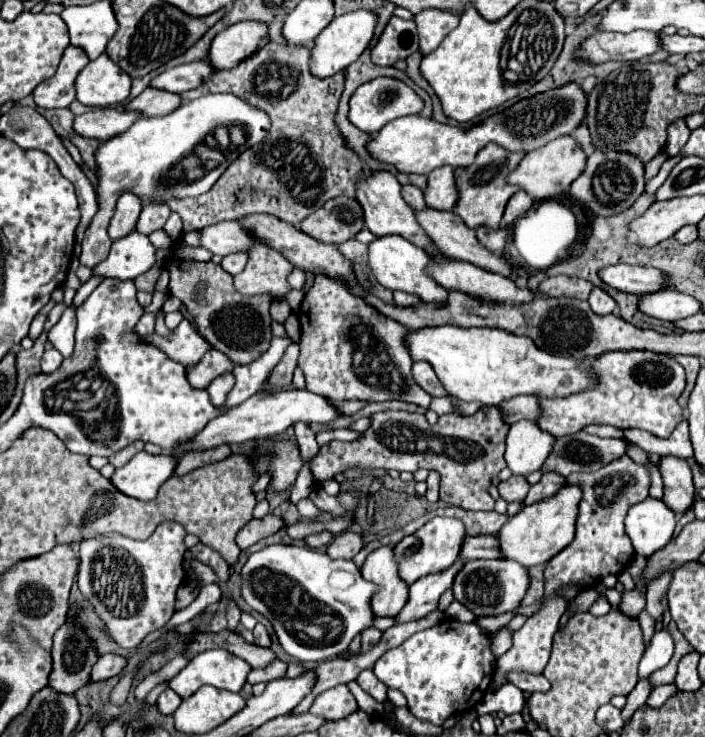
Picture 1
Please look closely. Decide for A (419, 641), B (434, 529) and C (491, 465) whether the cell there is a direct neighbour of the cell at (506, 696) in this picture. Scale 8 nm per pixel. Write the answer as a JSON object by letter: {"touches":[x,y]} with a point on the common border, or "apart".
{"A":{"touches":[482,698]},"B":"apart","C":"apart"}

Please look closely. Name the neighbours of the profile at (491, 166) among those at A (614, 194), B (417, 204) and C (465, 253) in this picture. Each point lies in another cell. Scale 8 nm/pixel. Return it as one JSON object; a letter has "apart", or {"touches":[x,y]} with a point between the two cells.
{"A":"apart","B":"apart","C":{"touches":[463,220]}}

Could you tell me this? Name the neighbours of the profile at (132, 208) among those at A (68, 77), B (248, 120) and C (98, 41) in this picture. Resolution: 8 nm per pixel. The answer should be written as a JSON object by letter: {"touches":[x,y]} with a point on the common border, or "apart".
{"A":"apart","B":{"touches":[115,209]},"C":"apart"}

